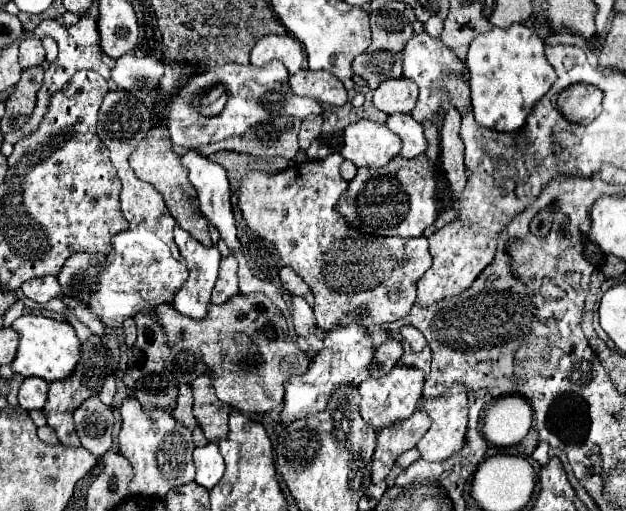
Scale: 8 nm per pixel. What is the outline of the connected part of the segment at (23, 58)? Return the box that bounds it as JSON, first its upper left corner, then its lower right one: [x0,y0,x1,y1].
[19,38,45,68]

